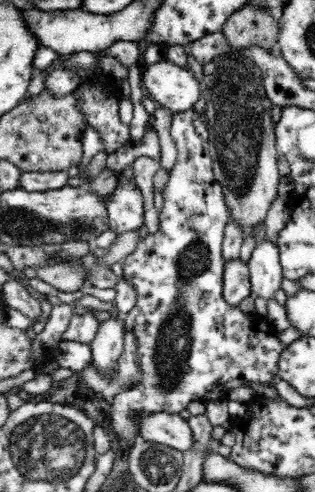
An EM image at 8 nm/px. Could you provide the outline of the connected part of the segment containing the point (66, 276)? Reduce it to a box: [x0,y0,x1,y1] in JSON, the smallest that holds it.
[36,262,86,292]

